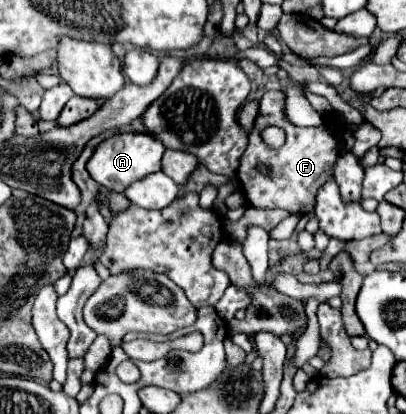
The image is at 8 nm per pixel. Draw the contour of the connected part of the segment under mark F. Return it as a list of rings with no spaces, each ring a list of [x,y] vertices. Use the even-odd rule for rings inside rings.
[[[266,91],[260,99],[260,111],[254,123],[252,133],[248,135],[248,147],[240,159],[240,187],[246,195],[246,201],[252,207],[266,207],[266,209],[286,209],[290,213],[302,213],[314,209],[318,189],[334,177],[334,165],[338,155],[342,153],[342,143],[338,139],[338,131],[344,123],[328,115],[328,127],[292,127],[284,115],[285,95],[283,91]],[[266,125],[282,127],[286,131],[284,147],[272,151],[260,141],[260,131]],[[258,165],[268,167],[268,175],[258,171]]]

